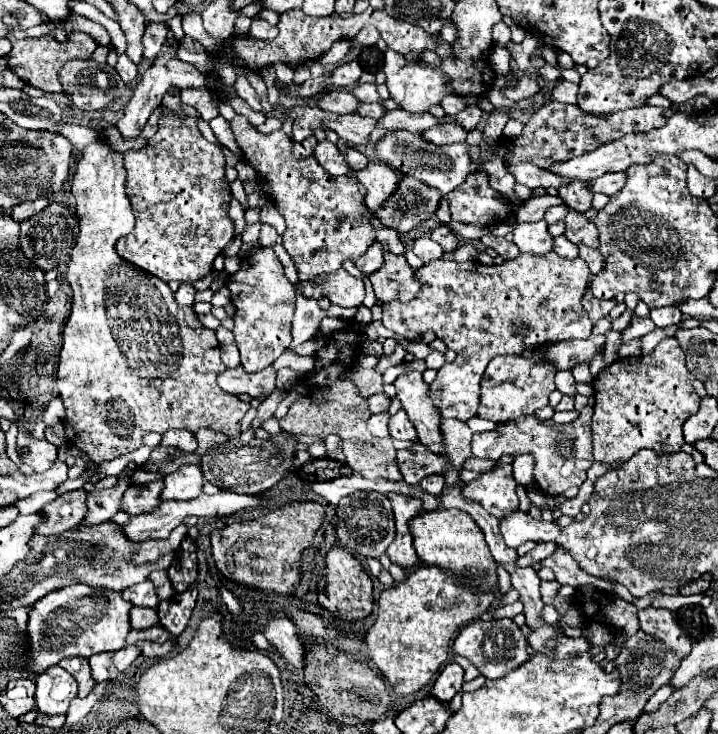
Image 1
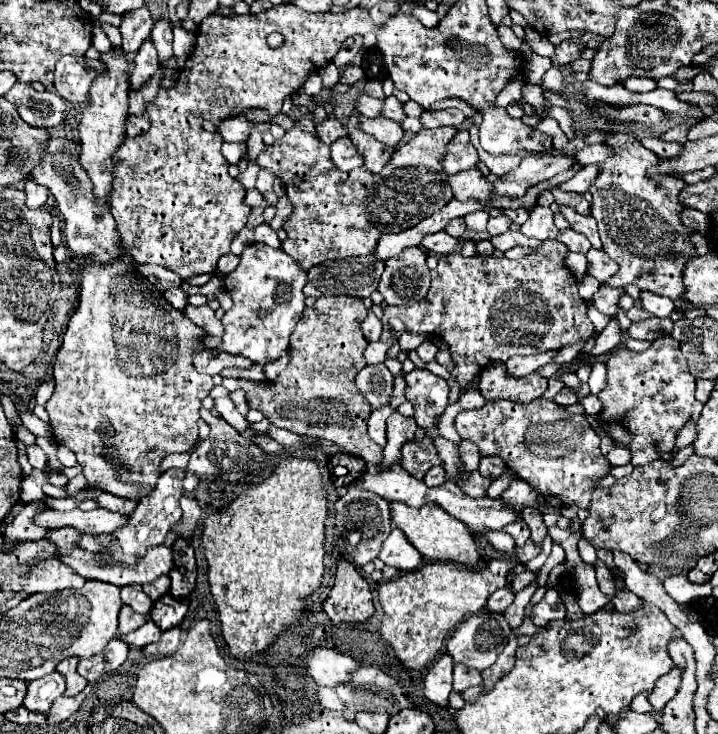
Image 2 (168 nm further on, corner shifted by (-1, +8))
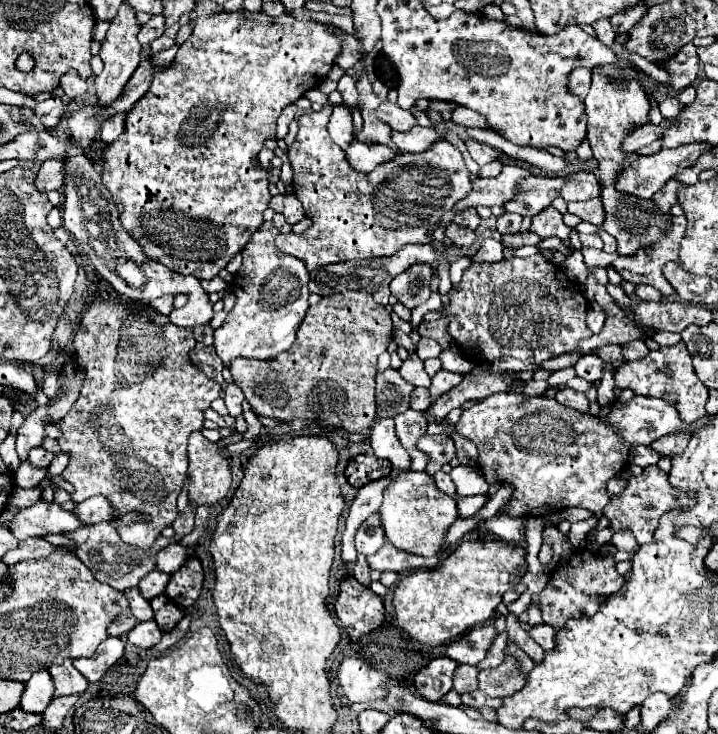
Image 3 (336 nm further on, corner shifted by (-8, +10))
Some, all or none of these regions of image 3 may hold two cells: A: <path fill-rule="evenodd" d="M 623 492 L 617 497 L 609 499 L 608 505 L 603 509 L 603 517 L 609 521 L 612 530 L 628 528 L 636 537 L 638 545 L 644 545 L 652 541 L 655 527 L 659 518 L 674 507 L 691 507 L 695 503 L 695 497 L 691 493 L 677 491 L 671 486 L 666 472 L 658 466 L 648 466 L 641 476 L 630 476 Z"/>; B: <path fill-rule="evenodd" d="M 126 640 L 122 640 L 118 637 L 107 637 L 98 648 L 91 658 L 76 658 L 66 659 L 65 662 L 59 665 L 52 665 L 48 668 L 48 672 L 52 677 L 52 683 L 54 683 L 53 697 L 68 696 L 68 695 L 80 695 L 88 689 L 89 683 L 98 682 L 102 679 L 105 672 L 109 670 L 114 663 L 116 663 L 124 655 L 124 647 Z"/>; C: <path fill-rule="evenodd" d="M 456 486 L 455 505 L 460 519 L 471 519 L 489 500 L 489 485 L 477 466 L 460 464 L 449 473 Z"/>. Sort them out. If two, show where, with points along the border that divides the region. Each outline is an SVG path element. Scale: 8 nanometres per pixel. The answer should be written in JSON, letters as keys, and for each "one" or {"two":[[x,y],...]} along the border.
{"A":"one","B":{"two":[[73,659],[72,665],[89,682]]},"C":{"two":[[457,495],[485,494],[487,496]]}}

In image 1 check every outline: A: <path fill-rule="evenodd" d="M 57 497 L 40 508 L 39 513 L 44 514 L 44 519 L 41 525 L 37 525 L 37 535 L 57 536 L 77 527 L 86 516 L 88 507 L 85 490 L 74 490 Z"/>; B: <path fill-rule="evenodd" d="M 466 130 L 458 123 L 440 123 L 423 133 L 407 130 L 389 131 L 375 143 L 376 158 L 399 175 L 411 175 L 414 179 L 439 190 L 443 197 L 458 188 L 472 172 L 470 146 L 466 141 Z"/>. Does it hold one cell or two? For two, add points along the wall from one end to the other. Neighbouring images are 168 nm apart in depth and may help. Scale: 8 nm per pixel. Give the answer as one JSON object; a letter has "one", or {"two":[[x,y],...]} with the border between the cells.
{"A":"one","B":{"two":[[423,133],[422,136],[430,143],[446,144],[464,141]]}}

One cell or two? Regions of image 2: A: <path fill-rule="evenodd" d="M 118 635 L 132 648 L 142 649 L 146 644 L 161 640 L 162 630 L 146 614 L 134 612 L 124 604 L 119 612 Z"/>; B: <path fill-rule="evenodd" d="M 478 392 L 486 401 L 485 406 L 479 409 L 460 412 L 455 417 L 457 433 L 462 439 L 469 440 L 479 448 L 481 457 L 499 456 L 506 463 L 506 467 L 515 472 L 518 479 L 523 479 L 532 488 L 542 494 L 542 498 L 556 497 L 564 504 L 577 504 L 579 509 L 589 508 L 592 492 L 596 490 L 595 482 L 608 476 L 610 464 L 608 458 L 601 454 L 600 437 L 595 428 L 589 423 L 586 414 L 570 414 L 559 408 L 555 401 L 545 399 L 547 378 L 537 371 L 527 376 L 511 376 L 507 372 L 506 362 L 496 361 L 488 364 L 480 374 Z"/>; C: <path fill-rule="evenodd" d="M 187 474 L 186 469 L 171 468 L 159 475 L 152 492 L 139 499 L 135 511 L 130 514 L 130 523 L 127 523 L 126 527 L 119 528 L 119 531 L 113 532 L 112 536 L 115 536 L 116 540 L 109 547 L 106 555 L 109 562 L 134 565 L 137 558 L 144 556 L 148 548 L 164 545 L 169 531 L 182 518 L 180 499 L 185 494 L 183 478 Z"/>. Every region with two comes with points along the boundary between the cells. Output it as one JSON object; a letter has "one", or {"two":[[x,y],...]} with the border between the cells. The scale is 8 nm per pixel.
{"A":{"two":[[148,617],[138,627],[119,635]]},"B":{"two":[[542,397],[526,403],[510,399],[486,403]]},"C":"one"}

